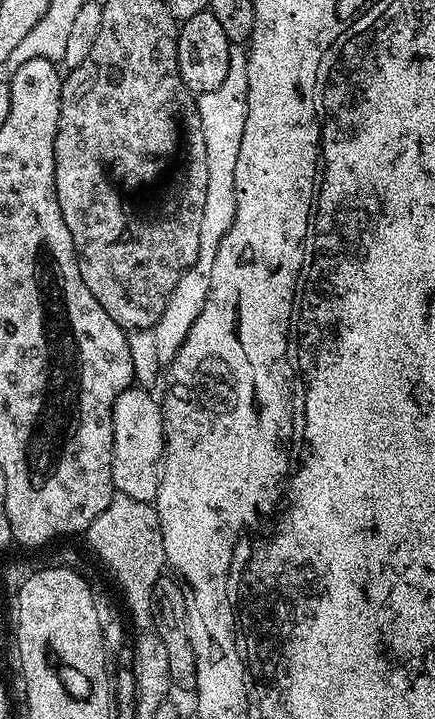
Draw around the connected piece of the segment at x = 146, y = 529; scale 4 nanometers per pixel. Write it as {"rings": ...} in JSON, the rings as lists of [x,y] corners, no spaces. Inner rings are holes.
{"rings":[[[113,495],[110,506],[106,506],[106,510],[102,510],[102,514],[98,514],[94,522],[90,522],[88,529],[92,531],[92,542],[99,548],[100,555],[108,560],[108,564],[116,569],[117,576],[123,580],[134,613],[131,623],[138,626],[137,629],[147,629],[152,622],[154,586],[166,568],[162,526],[155,503]]]}

